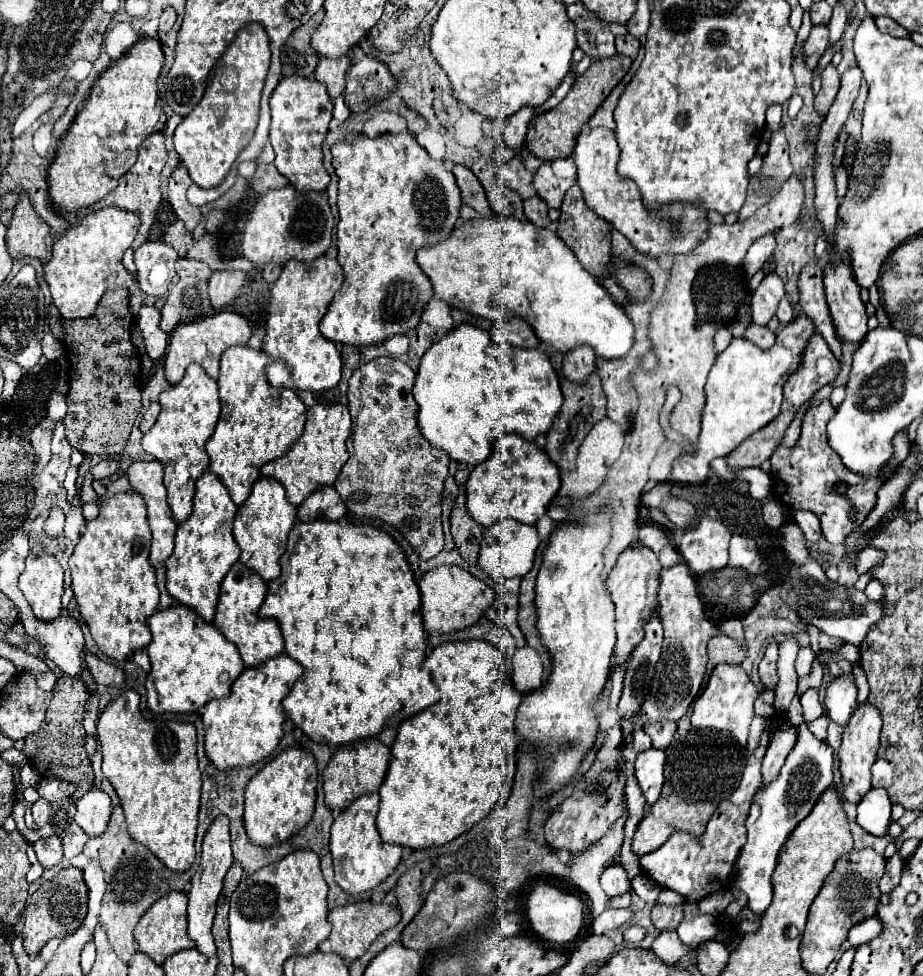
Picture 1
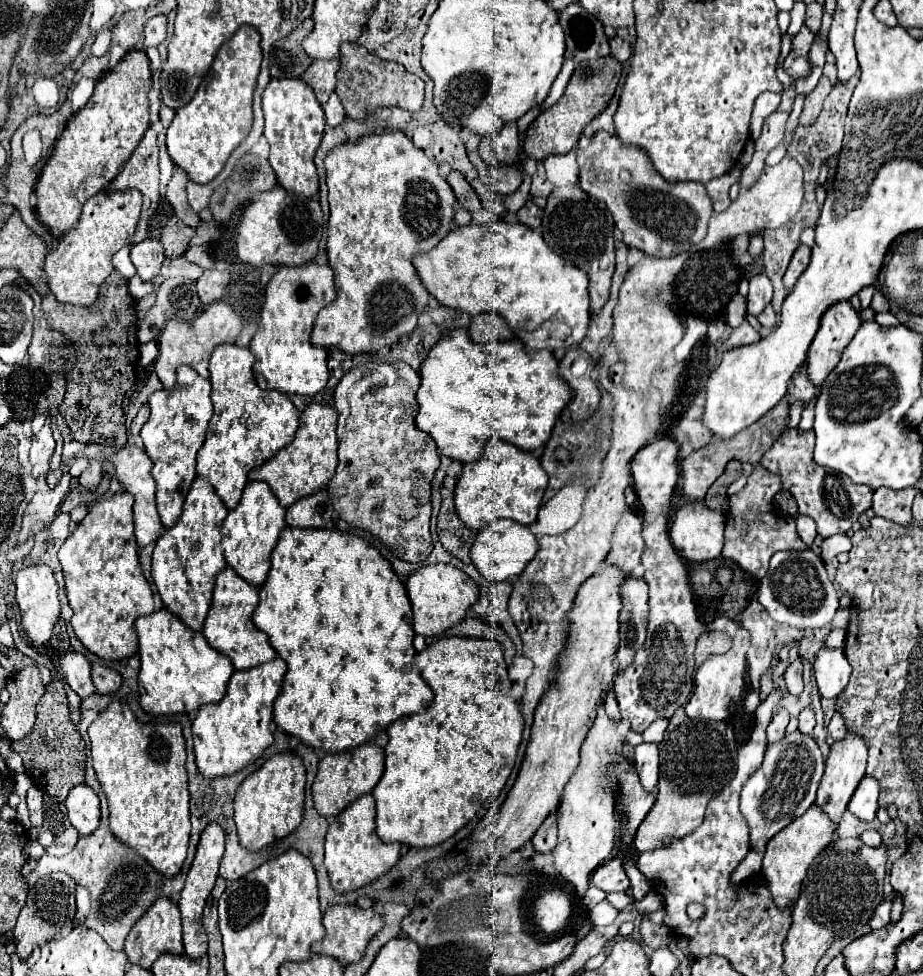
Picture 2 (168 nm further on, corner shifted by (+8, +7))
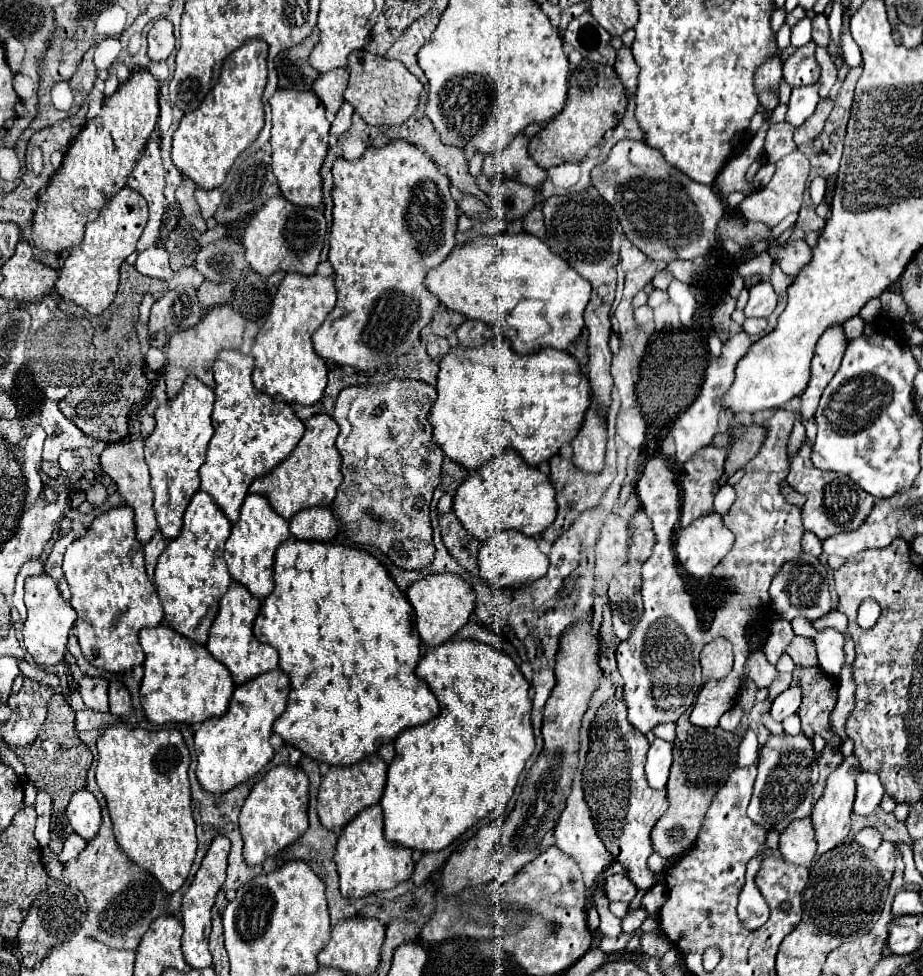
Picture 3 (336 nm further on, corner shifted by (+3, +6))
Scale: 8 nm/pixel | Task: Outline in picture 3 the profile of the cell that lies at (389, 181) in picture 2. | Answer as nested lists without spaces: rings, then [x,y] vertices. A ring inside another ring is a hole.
[[[393,140],[391,144],[383,146],[383,148],[367,148],[365,154],[355,160],[343,160],[337,158],[333,164],[333,178],[335,178],[335,186],[333,186],[333,202],[335,202],[335,210],[333,210],[333,226],[331,226],[331,234],[329,234],[329,262],[335,270],[335,288],[337,288],[337,304],[335,308],[327,314],[325,322],[321,324],[321,328],[313,334],[313,346],[317,356],[321,356],[325,362],[335,362],[339,366],[351,366],[355,370],[367,372],[367,370],[379,370],[379,368],[387,368],[391,366],[399,356],[407,354],[413,344],[419,340],[419,332],[431,322],[433,318],[433,310],[437,308],[439,300],[425,288],[425,276],[431,268],[439,266],[449,252],[455,248],[455,230],[457,230],[457,202],[451,198],[449,194],[449,178],[443,176],[437,166],[433,164],[433,160],[419,150],[417,146],[405,142],[405,140]]]

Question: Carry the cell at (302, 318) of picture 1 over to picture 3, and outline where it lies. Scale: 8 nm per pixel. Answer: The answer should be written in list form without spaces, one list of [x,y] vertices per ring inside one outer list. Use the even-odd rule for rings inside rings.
[[[287,274],[279,284],[271,312],[259,330],[251,356],[255,360],[253,368],[253,386],[287,404],[313,406],[323,398],[327,386],[327,368],[325,362],[315,354],[311,336],[323,324],[325,316],[335,306],[335,280],[333,276],[303,276]]]

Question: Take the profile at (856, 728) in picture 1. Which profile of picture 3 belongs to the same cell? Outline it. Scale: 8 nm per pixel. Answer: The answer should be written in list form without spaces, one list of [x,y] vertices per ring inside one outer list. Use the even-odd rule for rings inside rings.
[[[849,756],[843,760],[843,764],[831,772],[825,792],[819,798],[819,802],[813,806],[811,812],[811,822],[815,828],[815,838],[817,838],[817,858],[821,854],[825,854],[827,850],[833,850],[835,846],[839,846],[851,828],[851,808],[853,808],[853,798],[855,798],[855,776],[857,772],[861,772],[861,764],[859,760],[855,760],[855,756]]]

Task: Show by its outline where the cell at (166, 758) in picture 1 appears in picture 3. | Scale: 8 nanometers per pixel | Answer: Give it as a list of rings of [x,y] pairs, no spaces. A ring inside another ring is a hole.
[[[119,722],[97,740],[97,786],[107,798],[119,848],[143,870],[153,874],[165,892],[175,892],[189,876],[197,838],[191,816],[187,768],[191,762],[177,730],[147,732]]]

